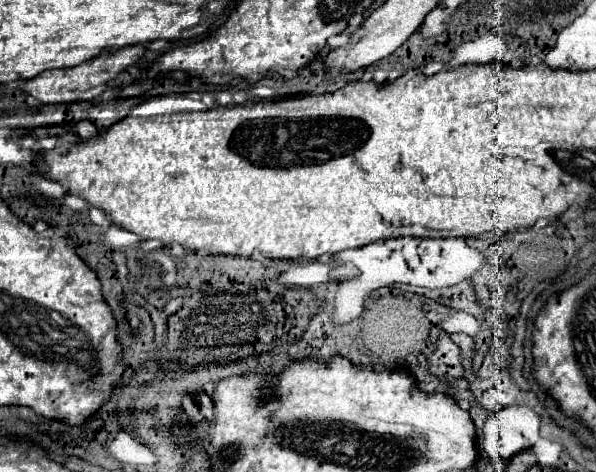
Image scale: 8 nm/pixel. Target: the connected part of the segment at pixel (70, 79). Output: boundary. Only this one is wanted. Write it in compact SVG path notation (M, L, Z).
M133 45L133 47L125 47L121 51L115 53L103 53L87 63L81 63L79 67L71 67L71 69L55 69L55 71L43 71L43 75L37 75L33 79L29 79L23 87L25 93L33 95L35 99L39 99L41 103L71 103L75 101L81 93L107 83L111 79L115 79L121 71L125 71L129 65L133 65L135 61L139 61L145 55L145 47L143 45Z

